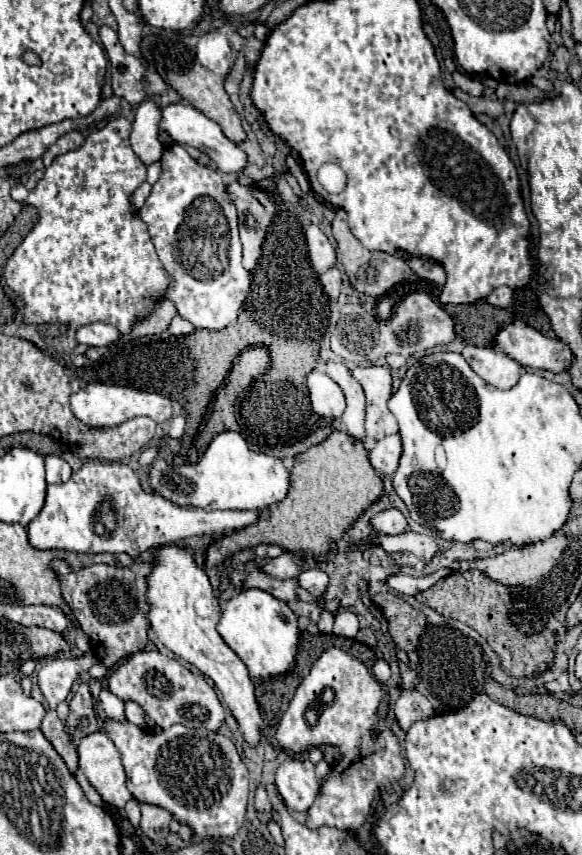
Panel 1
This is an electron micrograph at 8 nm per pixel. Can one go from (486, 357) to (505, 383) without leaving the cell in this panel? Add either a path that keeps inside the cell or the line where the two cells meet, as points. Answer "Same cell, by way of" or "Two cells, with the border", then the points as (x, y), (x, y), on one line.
Same cell, by way of (499, 369)

